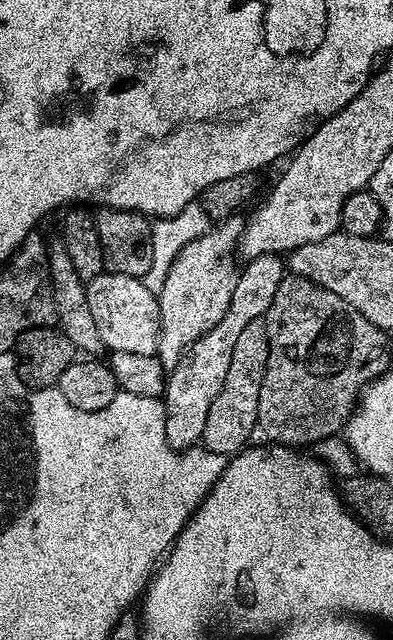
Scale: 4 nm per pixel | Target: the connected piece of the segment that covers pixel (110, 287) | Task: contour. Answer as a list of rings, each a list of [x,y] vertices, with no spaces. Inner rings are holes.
[[[105,272],[87,279],[86,285],[90,312],[105,347],[109,351],[138,352],[138,356],[155,354],[160,339],[160,299],[146,288],[144,281]]]

